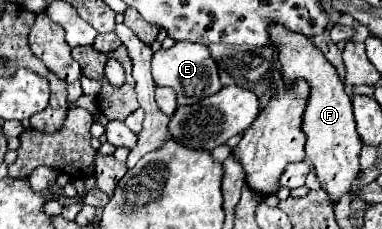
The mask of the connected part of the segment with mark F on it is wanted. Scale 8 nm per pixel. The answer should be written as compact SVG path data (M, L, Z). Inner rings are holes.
M274 24L270 28L270 34L276 48L276 58L282 68L282 78L288 84L294 84L296 80L306 80L310 86L310 96L302 116L302 132L306 134L306 156L316 168L318 182L328 192L330 200L336 200L342 194L350 194L352 180L360 172L358 154L362 148L362 140L356 132L352 102L350 96L344 92L344 82L340 80L336 68L306 36L300 36L298 32L288 32L288 28L280 28L280 24Z

